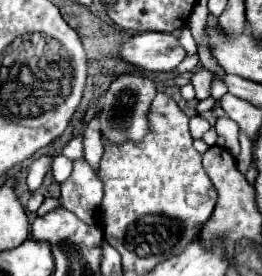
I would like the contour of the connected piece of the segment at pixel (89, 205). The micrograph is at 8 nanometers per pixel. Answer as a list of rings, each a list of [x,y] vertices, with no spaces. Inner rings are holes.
[[[86,160],[74,162],[72,176],[62,184],[62,206],[74,212],[88,226],[96,224],[98,206],[102,202],[102,182]]]

